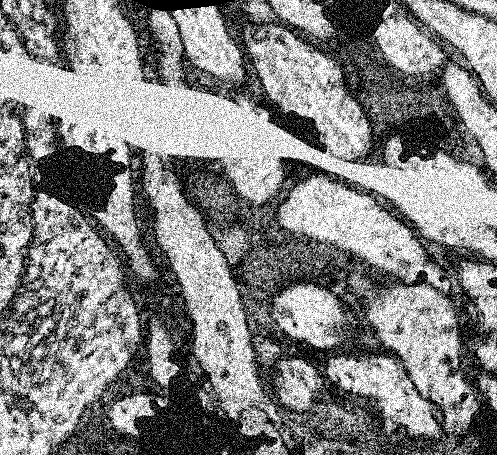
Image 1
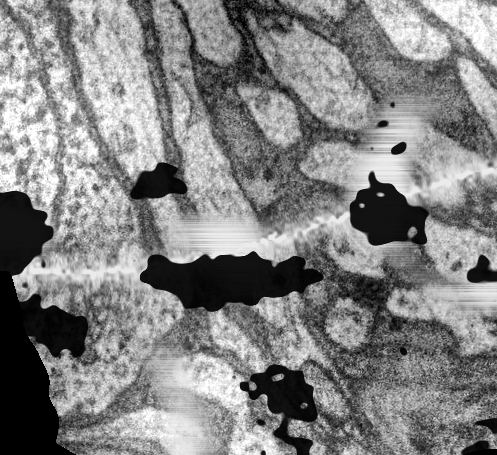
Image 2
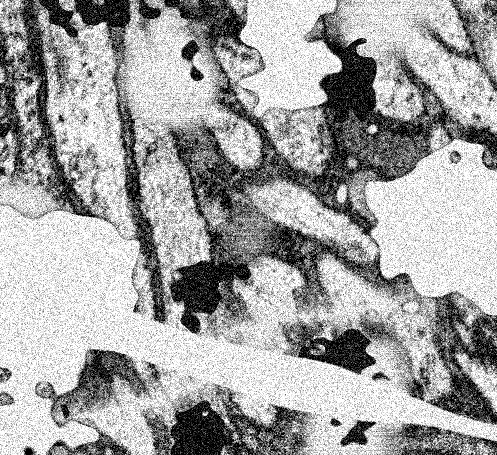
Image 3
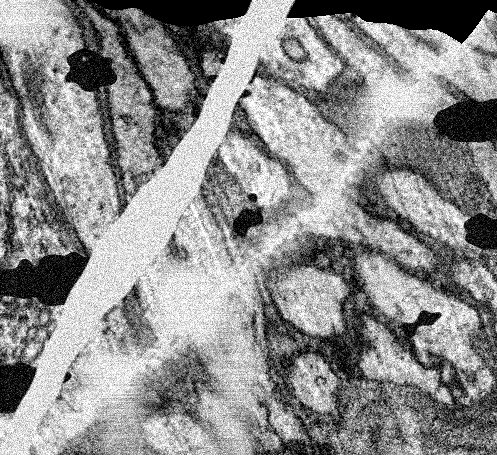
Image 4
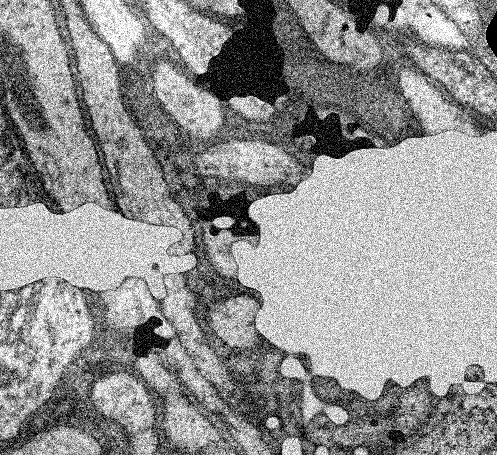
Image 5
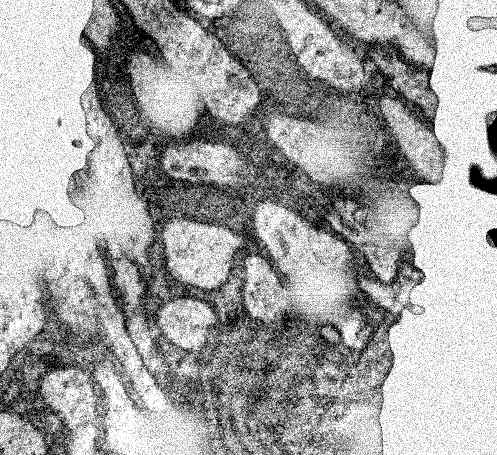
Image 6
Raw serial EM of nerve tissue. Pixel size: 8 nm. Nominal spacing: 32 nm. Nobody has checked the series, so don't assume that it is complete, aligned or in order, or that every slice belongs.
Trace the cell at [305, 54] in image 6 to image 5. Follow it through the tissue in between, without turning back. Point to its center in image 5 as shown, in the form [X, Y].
[334, 32]

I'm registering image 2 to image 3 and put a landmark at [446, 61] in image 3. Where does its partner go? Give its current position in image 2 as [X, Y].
[468, 3]

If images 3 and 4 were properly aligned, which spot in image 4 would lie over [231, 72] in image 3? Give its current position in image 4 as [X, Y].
[250, 109]

